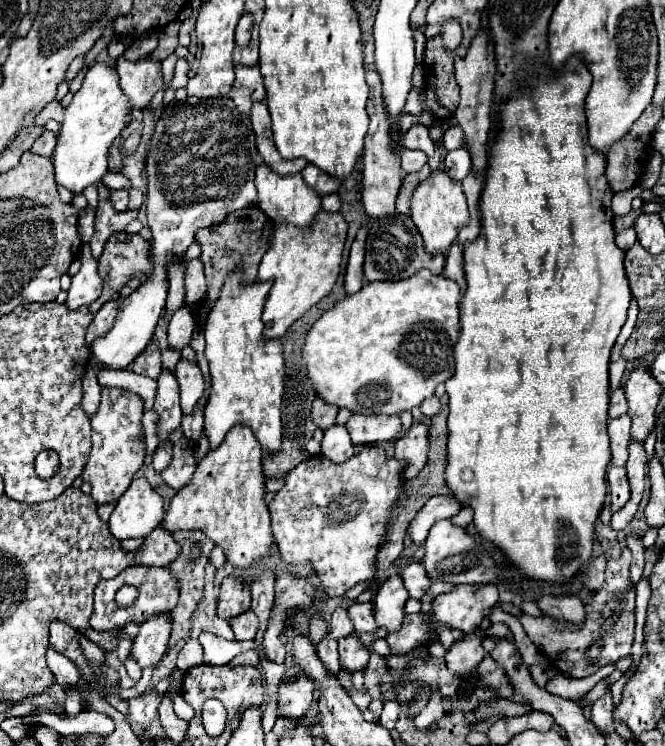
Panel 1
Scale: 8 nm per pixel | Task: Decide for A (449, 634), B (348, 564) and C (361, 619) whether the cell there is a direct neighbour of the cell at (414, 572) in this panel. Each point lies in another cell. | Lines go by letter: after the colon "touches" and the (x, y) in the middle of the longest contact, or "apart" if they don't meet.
A: apart
B: apart
C: apart

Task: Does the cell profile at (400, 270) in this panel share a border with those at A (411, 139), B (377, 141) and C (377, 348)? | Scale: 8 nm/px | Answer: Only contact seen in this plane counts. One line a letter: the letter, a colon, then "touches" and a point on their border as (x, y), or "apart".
A: apart
B: touches (384, 215)
C: touches (405, 277)

